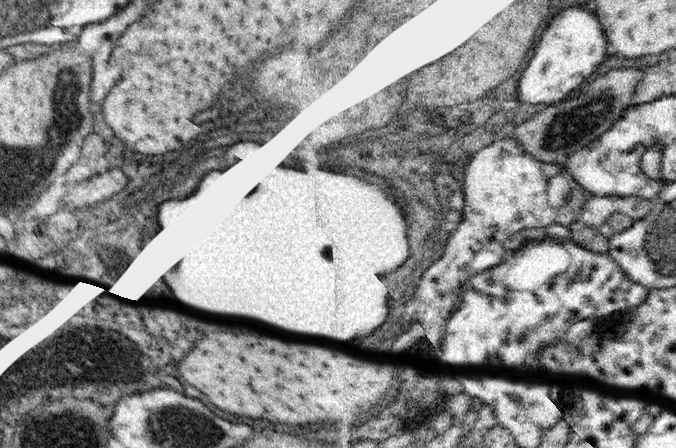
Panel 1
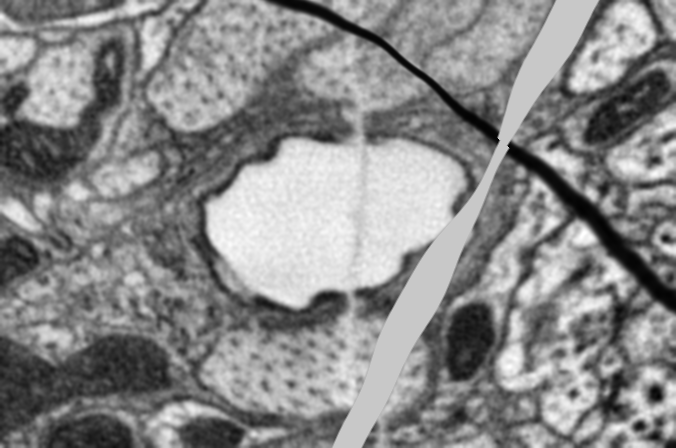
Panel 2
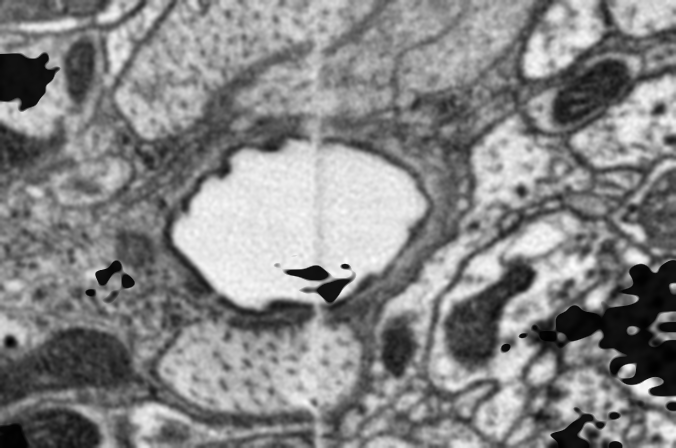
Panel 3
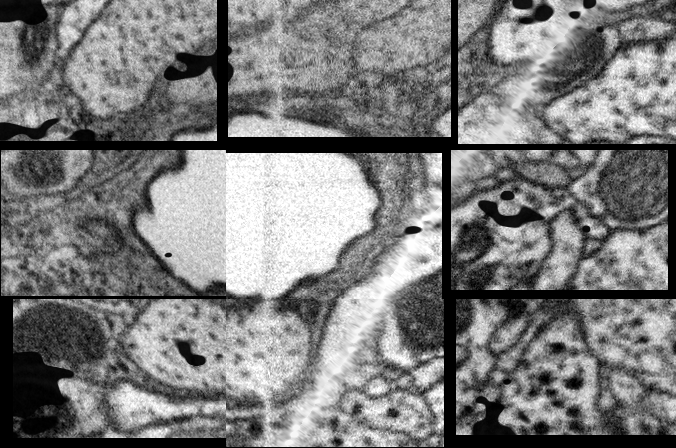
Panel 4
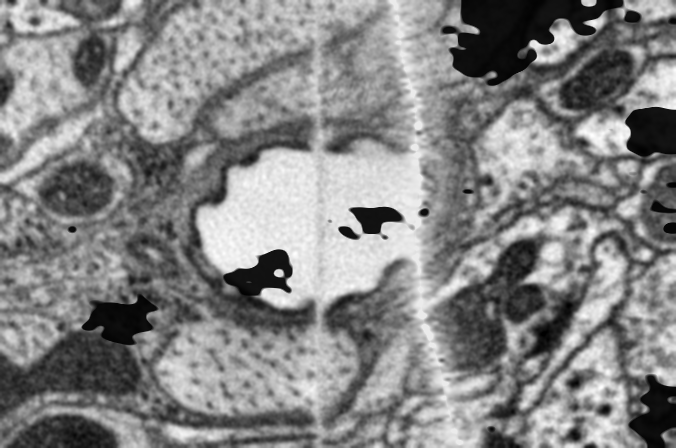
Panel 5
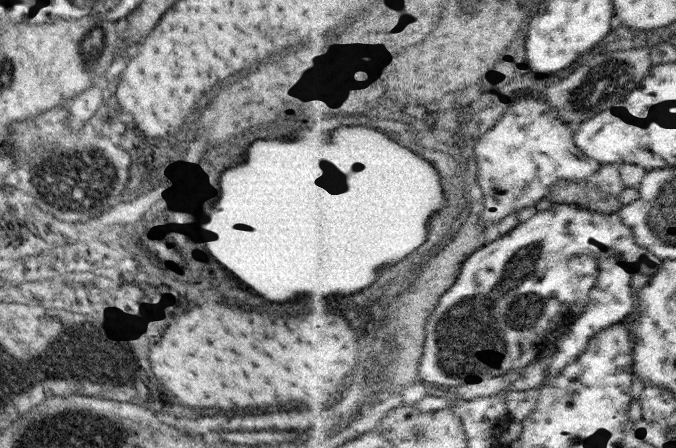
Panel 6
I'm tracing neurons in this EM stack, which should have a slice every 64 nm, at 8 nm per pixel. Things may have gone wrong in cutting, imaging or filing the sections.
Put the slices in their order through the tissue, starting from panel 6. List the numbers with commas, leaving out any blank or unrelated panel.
6, 5, 4, 3, 2, 1

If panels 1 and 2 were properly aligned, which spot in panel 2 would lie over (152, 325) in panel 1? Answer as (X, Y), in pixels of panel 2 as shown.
(174, 332)

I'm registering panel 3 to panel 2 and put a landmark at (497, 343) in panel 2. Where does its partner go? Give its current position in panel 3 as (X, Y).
(429, 345)

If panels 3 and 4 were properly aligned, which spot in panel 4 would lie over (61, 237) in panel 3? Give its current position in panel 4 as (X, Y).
(19, 221)

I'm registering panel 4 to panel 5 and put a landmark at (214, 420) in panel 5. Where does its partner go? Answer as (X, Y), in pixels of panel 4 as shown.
(182, 391)

